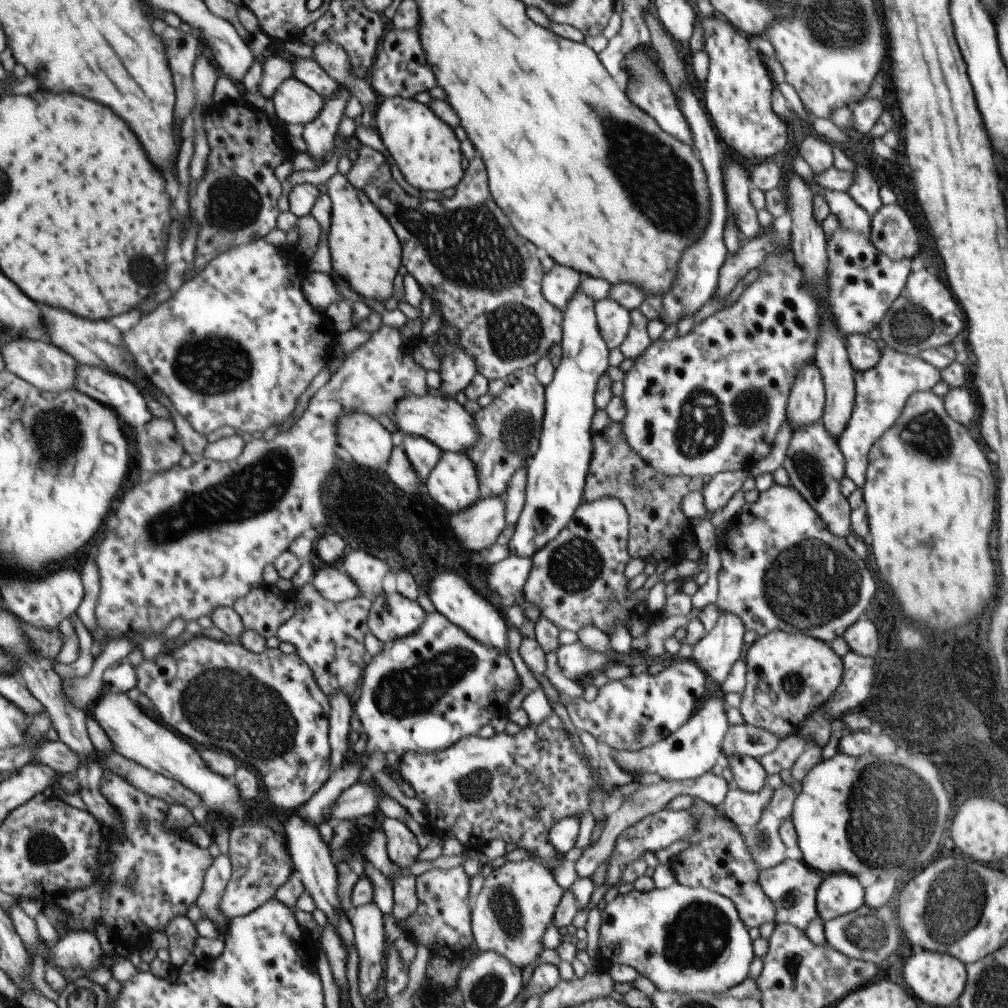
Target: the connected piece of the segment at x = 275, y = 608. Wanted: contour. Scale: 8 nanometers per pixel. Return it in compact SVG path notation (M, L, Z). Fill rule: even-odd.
M263 584L250 595L237 600L233 608L243 618L246 629L255 630L266 639L277 637L279 628L295 616L296 592L285 593Z

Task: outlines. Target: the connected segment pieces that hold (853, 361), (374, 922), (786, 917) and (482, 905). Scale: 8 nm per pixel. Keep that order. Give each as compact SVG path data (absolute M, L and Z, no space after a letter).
M855 334L844 338L848 362L854 372L869 370L879 360L879 350L875 340L870 340L866 335Z
M371 902L361 907L351 906L347 917L355 932L359 994L365 999L375 990L383 972L383 914L378 906Z
M783 859L783 862L758 874L758 883L763 884L762 891L775 903L779 903L779 923L787 923L805 930L807 924L817 917L816 890L821 884L821 876L811 870L810 865L795 859Z
M534 858L505 862L484 879L475 902L471 905L470 926L478 951L492 951L525 968L535 962L544 950L541 936L552 924L555 908L563 890L555 884L551 871Z

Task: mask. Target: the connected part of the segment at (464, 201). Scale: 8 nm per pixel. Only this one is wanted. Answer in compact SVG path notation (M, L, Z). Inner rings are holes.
M361 145L357 150L352 169L345 176L355 188L361 189L369 200L375 200L375 204L387 212L387 220L395 224L395 232L399 232L399 240L403 240L403 267L413 278L415 272L419 272L419 277L415 278L419 288L437 306L441 321L455 326L459 332L456 346L473 358L480 376L488 382L505 381L516 371L526 371L543 356L548 357L549 348L562 343L562 311L549 304L539 292L544 272L541 272L542 264L535 256L535 246L521 238L511 228L507 216L495 206L487 190L483 162L477 154L468 162L466 173L453 196L439 201L419 200L405 194L393 180L383 155L367 146Z

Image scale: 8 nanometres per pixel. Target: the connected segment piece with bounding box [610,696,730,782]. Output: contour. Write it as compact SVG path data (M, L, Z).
M710 696L694 715L667 738L638 751L612 748L610 756L621 770L631 774L635 782L639 782L641 776L645 774L657 774L661 779L670 781L697 778L722 760L720 744L730 727L725 719L726 709L724 700Z

